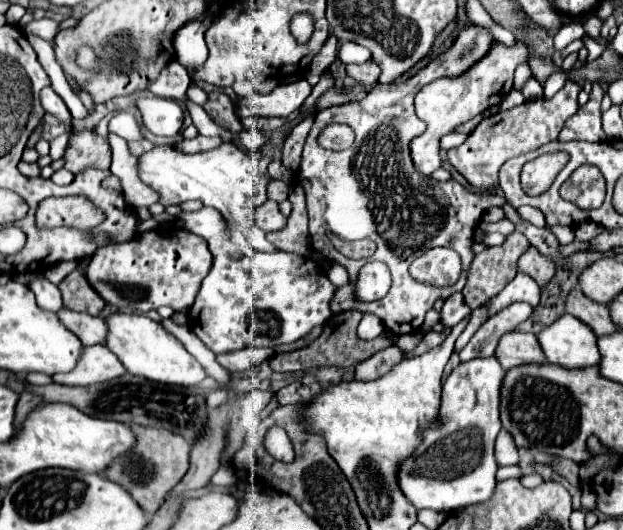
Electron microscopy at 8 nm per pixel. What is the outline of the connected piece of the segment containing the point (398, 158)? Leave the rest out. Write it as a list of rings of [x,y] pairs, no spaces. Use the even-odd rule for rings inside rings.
[[[468,26],[458,32],[454,44],[442,52],[438,58],[430,60],[426,68],[404,82],[394,82],[390,86],[376,84],[370,94],[362,102],[344,104],[344,106],[330,106],[314,116],[314,126],[308,134],[304,144],[302,162],[296,174],[296,180],[304,186],[306,192],[306,206],[310,216],[310,238],[316,252],[324,254],[330,262],[342,264],[350,274],[350,284],[338,288],[336,296],[332,298],[332,312],[344,310],[362,310],[376,314],[388,330],[396,336],[410,334],[420,328],[424,314],[434,308],[434,302],[442,296],[450,296],[454,292],[462,292],[466,284],[466,272],[474,260],[472,252],[472,232],[478,226],[482,214],[492,206],[502,208],[506,198],[502,194],[472,194],[464,188],[458,188],[458,182],[436,182],[418,174],[410,160],[410,140],[420,136],[426,130],[426,124],[418,124],[418,116],[414,112],[414,96],[420,92],[422,86],[428,82],[442,78],[442,76],[456,76],[458,72],[466,72],[476,60],[480,60],[490,44],[492,36],[488,30],[480,26]],[[326,124],[348,124],[356,140],[348,150],[332,152],[322,150],[316,144],[318,132]],[[328,232],[342,240],[362,240],[370,238],[376,242],[376,252],[370,260],[384,262],[392,272],[392,288],[390,292],[376,302],[360,302],[352,296],[356,288],[356,278],[362,268],[360,260],[344,258],[338,250],[334,250]],[[432,246],[446,246],[456,250],[462,256],[462,276],[458,284],[450,288],[436,288],[430,284],[416,282],[408,274],[410,262],[426,248]]]

